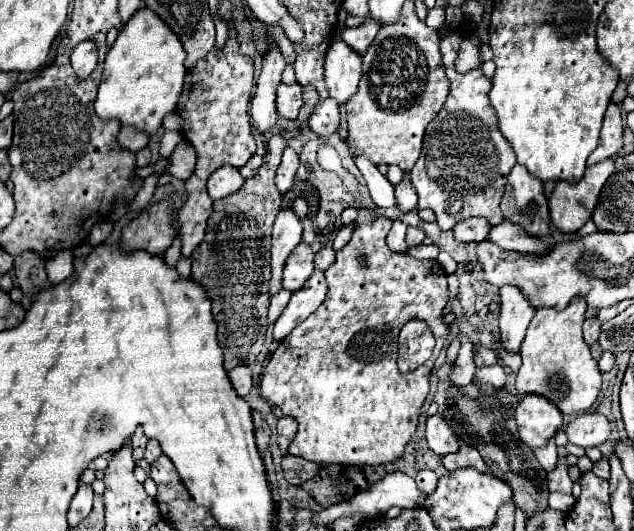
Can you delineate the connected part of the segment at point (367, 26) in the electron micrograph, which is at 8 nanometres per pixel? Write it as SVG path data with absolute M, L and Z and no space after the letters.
M367 18L361 26L355 26L355 28L343 28L341 30L341 38L359 54L365 54L365 50L369 48L369 44L373 42L375 34L379 32L379 26L377 22L373 22L373 18Z

